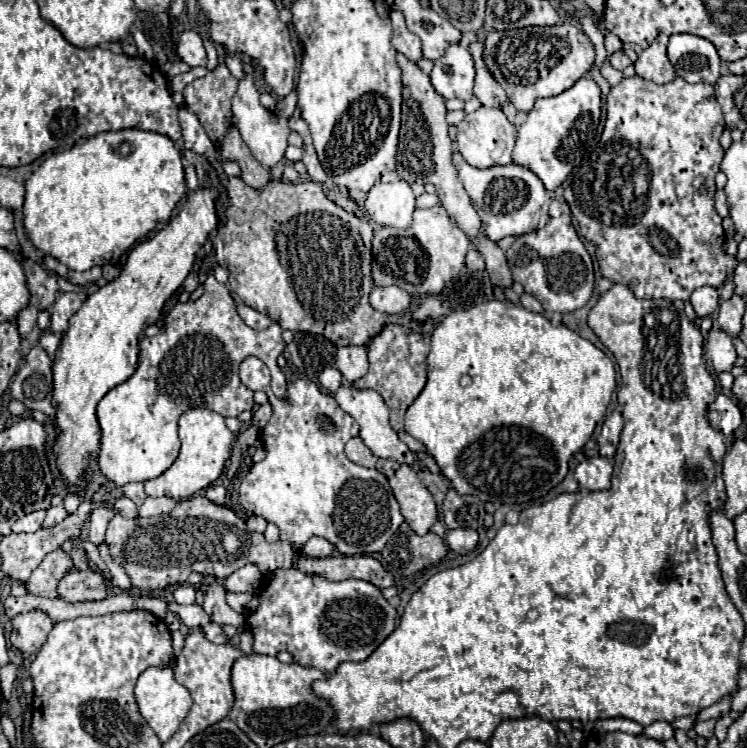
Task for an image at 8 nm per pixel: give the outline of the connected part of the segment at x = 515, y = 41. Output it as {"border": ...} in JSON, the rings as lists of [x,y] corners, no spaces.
{"border":[[[572,24],[490,32],[484,44],[484,60],[488,70],[506,90],[508,100],[516,106],[516,110],[522,112],[530,112],[536,98],[558,96],[572,88],[586,72],[594,68],[596,60],[594,44],[580,28]]]}

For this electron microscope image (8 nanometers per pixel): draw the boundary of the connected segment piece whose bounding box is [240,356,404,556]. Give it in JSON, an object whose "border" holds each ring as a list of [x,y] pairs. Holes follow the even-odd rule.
{"border":[[[250,356],[240,364],[240,380],[250,390],[264,390],[268,394],[268,402],[272,404],[272,418],[262,430],[262,442],[268,450],[268,456],[254,464],[246,478],[240,484],[240,504],[256,514],[266,518],[268,522],[274,522],[280,528],[280,540],[290,542],[294,548],[304,548],[304,544],[312,536],[322,536],[336,544],[338,552],[346,556],[354,554],[374,554],[384,548],[384,544],[392,538],[392,534],[400,528],[404,522],[400,514],[400,506],[388,486],[388,480],[384,474],[380,474],[374,468],[364,468],[352,464],[344,454],[344,444],[358,436],[358,424],[352,416],[348,416],[334,400],[334,396],[320,392],[320,388],[306,378],[300,378],[290,384],[286,398],[278,398],[270,390],[270,376],[268,368],[262,360]],[[322,418],[330,420],[334,430],[326,432],[322,426]],[[368,520],[364,526],[362,522]]]}

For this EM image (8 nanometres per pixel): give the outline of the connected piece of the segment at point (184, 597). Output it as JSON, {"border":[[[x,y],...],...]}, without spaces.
{"border":[[[180,584],[174,588],[174,600],[178,604],[194,604],[194,586]]]}

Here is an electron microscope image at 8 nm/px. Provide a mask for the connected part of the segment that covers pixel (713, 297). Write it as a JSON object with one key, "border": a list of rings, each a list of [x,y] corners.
{"border":[[[702,286],[702,288],[694,290],[690,296],[690,304],[692,304],[694,312],[698,314],[698,318],[712,316],[718,308],[718,290],[712,286]]]}

